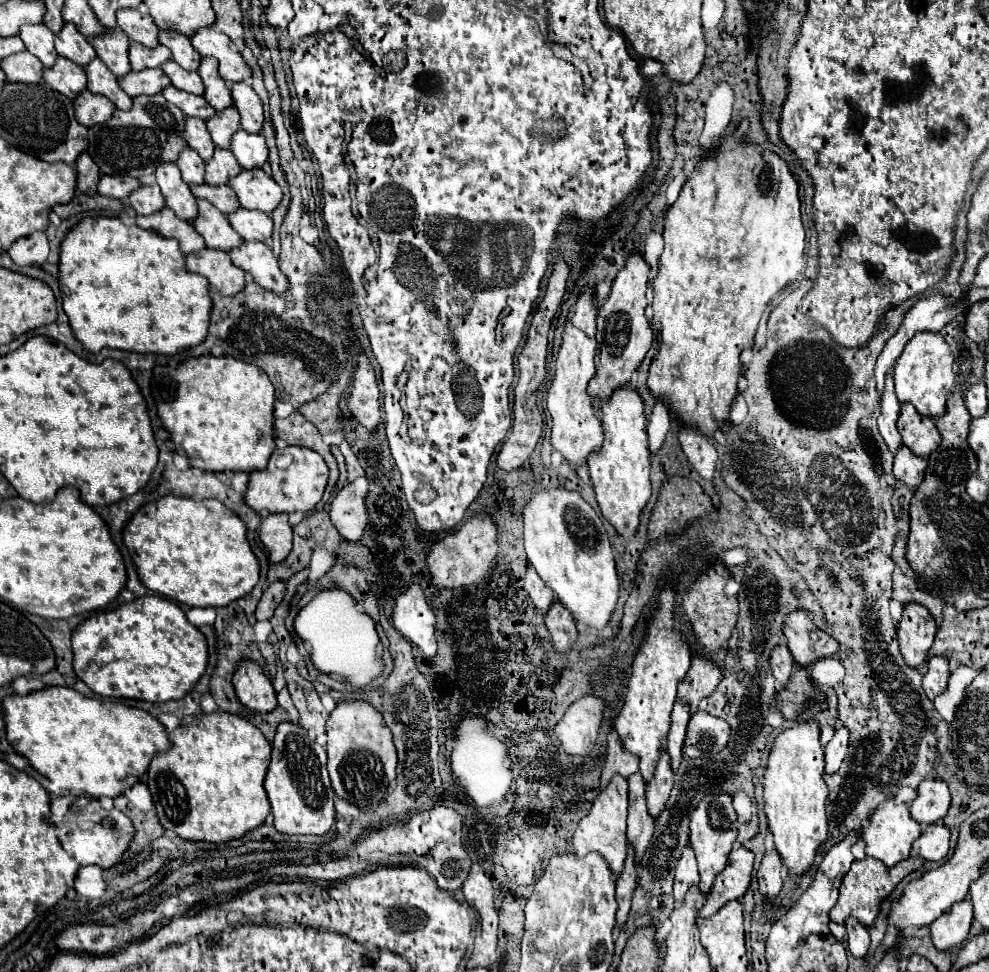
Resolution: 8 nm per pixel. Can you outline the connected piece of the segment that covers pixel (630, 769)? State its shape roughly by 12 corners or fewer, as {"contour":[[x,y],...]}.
{"contour":[[616,733],[608,735],[608,755],[602,771],[604,789],[614,775],[624,779],[638,771]]}

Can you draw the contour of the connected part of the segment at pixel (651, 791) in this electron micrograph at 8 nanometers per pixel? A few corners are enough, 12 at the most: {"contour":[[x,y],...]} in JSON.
{"contour":[[664,749],[646,785],[648,813],[654,819],[666,807],[674,773]]}

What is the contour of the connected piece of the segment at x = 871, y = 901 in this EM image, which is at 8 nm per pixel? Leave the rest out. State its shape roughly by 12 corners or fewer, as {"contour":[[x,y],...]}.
{"contour":[[870,857],[854,861],[830,911],[834,923],[856,917],[874,925],[882,901],[920,857],[892,869]]}

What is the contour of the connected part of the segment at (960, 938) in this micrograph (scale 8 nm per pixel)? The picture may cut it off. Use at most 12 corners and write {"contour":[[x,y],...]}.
{"contour":[[972,903],[952,905],[932,925],[932,943],[950,951],[964,943]]}

